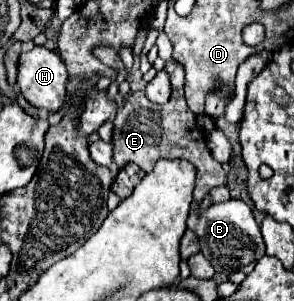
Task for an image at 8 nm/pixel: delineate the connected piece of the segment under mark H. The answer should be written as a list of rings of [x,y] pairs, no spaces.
[[[35,46],[19,58],[19,88],[23,98],[35,108],[57,112],[67,98],[67,68],[59,54],[45,46]]]

